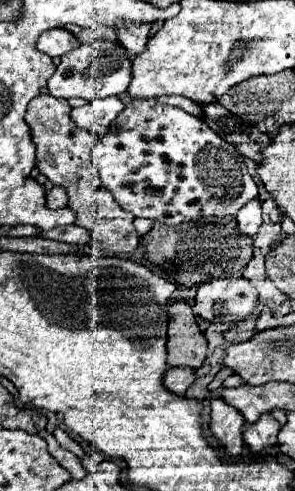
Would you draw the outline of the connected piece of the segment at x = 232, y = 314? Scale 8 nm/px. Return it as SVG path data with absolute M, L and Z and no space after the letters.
M226 277L202 283L192 301L194 315L210 323L236 323L252 315L258 293L244 277Z

